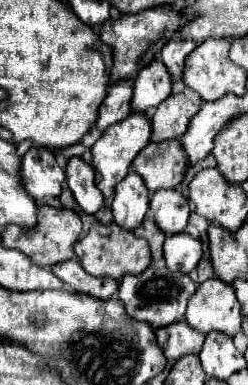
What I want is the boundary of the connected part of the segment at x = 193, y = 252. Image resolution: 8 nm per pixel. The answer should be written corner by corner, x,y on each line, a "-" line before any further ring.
188,233
170,235
164,241
164,259
168,269
190,273
202,259
202,243

